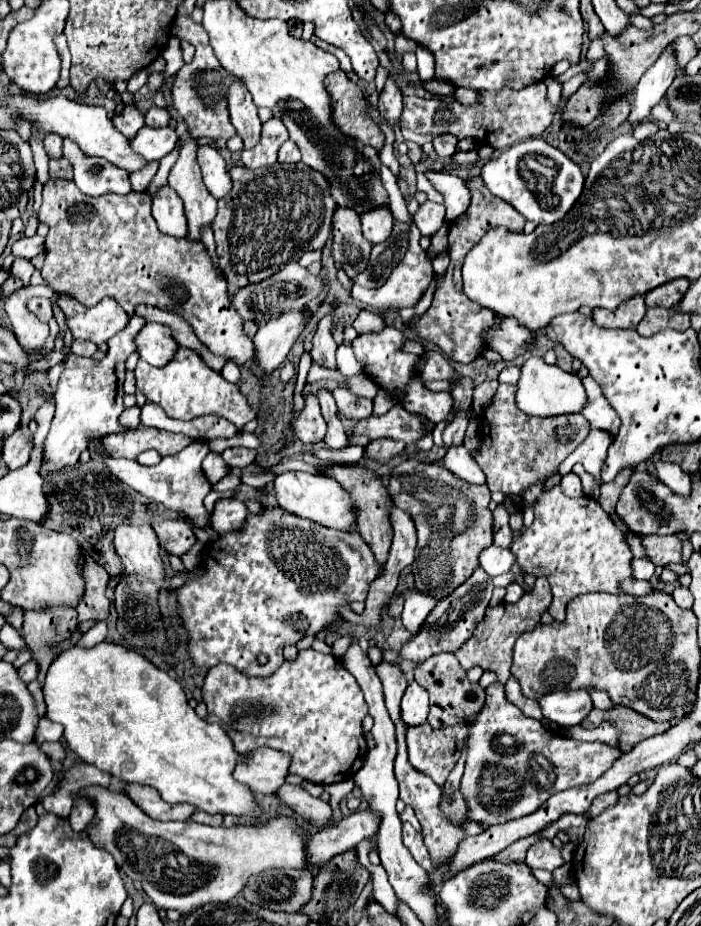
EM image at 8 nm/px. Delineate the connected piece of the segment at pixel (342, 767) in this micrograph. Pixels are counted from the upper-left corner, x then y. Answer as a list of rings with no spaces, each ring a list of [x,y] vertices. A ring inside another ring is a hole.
[[[312,648],[300,650],[296,660],[284,664],[266,678],[254,678],[228,664],[214,666],[202,686],[208,706],[208,722],[220,724],[240,754],[260,746],[292,754],[290,774],[308,782],[334,784],[352,778],[364,764],[368,746],[362,720],[368,706],[360,686],[342,660]]]

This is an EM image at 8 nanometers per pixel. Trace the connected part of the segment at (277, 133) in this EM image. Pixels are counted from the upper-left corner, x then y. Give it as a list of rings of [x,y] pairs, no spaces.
[[[272,118],[266,124],[262,124],[262,136],[260,142],[250,148],[242,150],[242,162],[246,168],[262,168],[272,166],[278,158],[280,146],[288,140],[288,130],[280,122],[280,118]]]

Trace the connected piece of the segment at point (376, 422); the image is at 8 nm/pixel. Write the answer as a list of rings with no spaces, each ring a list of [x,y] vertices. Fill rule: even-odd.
[[[396,404],[384,416],[370,416],[366,420],[360,420],[354,428],[354,434],[356,436],[366,434],[372,440],[384,436],[392,440],[402,440],[406,444],[416,444],[426,434],[424,428],[426,426],[418,414],[410,414],[402,406]]]

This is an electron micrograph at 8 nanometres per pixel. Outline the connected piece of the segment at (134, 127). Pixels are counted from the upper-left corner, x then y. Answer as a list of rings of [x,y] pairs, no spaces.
[[[124,106],[124,110],[120,114],[116,114],[112,118],[112,122],[116,124],[116,128],[128,136],[128,138],[134,138],[136,132],[144,126],[144,116],[142,112],[136,108],[136,106]]]

